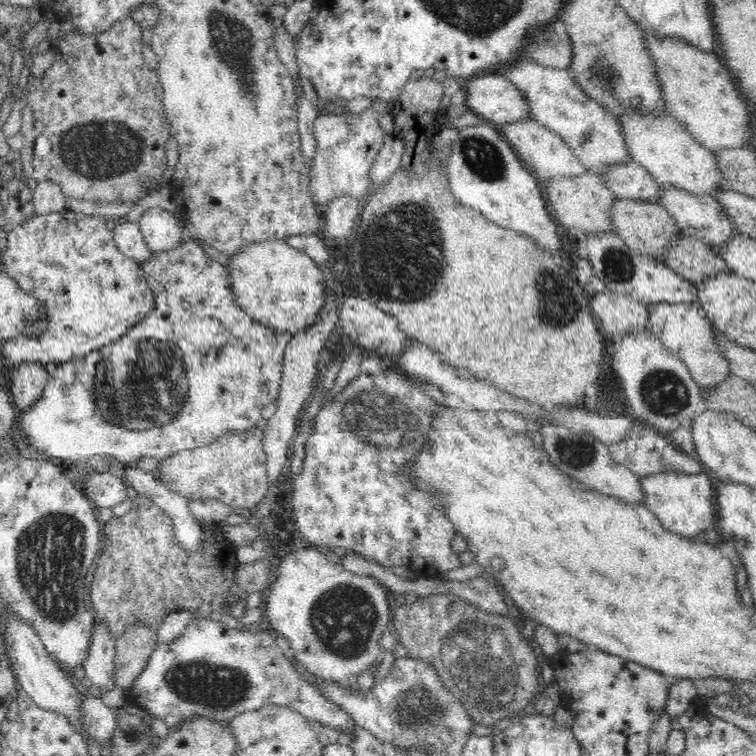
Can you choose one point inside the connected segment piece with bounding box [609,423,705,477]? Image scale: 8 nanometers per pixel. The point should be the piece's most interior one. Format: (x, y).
(644, 452)

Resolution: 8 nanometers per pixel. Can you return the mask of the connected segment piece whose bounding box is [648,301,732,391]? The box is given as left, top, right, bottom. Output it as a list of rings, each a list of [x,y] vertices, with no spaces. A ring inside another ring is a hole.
[[[698,302],[650,303],[648,307],[650,332],[659,337],[676,358],[684,362],[701,389],[707,391],[732,375],[729,362],[716,344],[714,326]]]

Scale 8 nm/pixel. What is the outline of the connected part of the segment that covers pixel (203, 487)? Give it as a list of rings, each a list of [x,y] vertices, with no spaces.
[[[258,426],[252,427],[245,433],[228,432],[206,446],[193,451],[178,451],[173,458],[162,460],[153,475],[168,487],[170,491],[180,493],[188,502],[199,500],[205,502],[211,499],[220,501],[230,509],[239,508],[249,510],[256,508],[257,504],[268,494],[267,481],[267,454],[263,447],[264,431]]]

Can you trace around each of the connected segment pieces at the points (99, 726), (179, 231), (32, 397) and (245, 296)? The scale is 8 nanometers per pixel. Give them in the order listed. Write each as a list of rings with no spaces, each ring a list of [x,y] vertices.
[[[85,693],[82,695],[81,711],[86,732],[102,747],[109,746],[117,725],[116,712],[104,705],[100,697]]]
[[[152,206],[142,214],[138,223],[144,240],[152,251],[164,252],[184,244],[186,231],[178,225],[170,211]]]
[[[26,362],[10,368],[5,384],[11,401],[19,412],[39,399],[49,381],[48,371],[38,362]]]
[[[268,239],[248,243],[228,257],[226,267],[235,301],[257,323],[292,335],[308,328],[319,317],[328,289],[320,267],[307,254],[292,248],[284,240]]]

